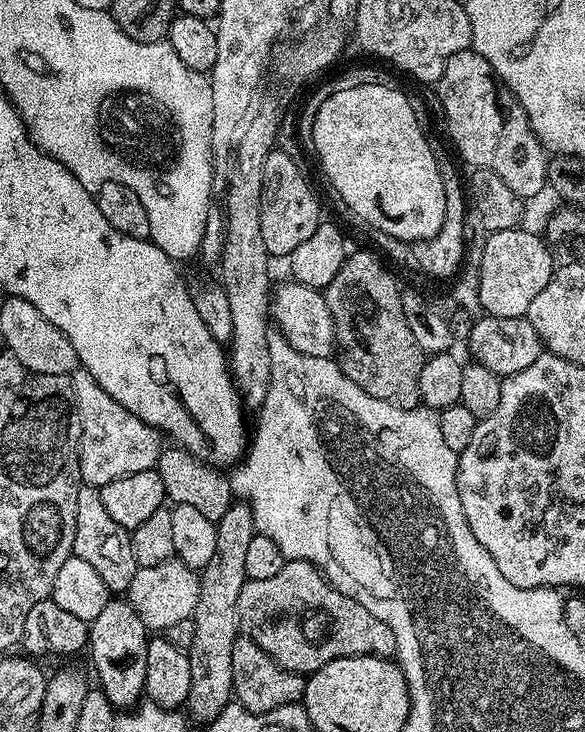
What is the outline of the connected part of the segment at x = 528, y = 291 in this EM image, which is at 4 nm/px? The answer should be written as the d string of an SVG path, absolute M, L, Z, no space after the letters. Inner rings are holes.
M521 226L510 230L489 232L483 251L479 286L480 307L487 315L498 318L518 318L527 316L530 302L546 290L554 271L553 249L543 235L535 236Z

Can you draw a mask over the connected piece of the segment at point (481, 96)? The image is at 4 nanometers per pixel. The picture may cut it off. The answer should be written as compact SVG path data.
M471 50L454 54L454 58L446 62L446 70L442 70L442 78L436 81L434 91L440 99L444 120L448 123L447 139L450 144L452 139L451 147L461 161L464 159L466 163L472 164L473 169L485 168L498 174L498 178L502 178L502 182L506 182L506 186L510 186L510 190L514 190L514 194L519 196L531 198L540 191L545 191L549 153L530 126L528 115L522 110L516 96L498 79L496 71L490 66L490 62L486 62L486 58L482 58L482 54Z

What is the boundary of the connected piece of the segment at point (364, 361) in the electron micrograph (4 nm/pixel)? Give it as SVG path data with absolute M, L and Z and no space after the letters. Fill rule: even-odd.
M356 252L347 257L342 266L342 270L338 270L338 274L334 276L334 282L330 282L328 288L323 289L326 298L326 306L330 306L330 314L336 323L336 339L338 341L338 363L340 369L344 371L345 376L349 376L358 386L362 386L362 390L366 390L366 394L370 394L374 398L382 398L386 402L396 404L400 408L414 408L420 404L420 390L418 384L419 375L422 374L422 366L426 359L426 354L414 342L414 334L410 334L410 326L406 326L406 314L402 314L402 298L400 297L401 285L396 285L396 280L390 273L384 269L384 264L376 256L371 256L368 252Z

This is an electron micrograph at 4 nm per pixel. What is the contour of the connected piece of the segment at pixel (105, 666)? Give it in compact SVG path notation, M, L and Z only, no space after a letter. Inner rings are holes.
M109 598L102 614L98 614L98 618L90 621L88 638L90 653L92 652L92 668L96 671L97 678L100 679L98 687L106 694L106 698L110 698L113 708L128 710L141 703L146 682L146 650L148 649L150 632L144 627L142 618L138 618L132 603L127 598Z

